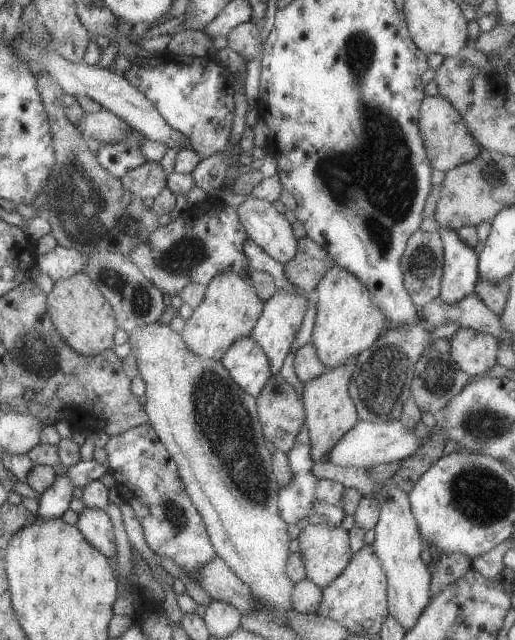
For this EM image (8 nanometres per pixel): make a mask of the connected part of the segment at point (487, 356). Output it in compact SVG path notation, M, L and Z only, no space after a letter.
M460 327L449 339L449 353L469 377L484 375L496 364L497 340L491 334Z

